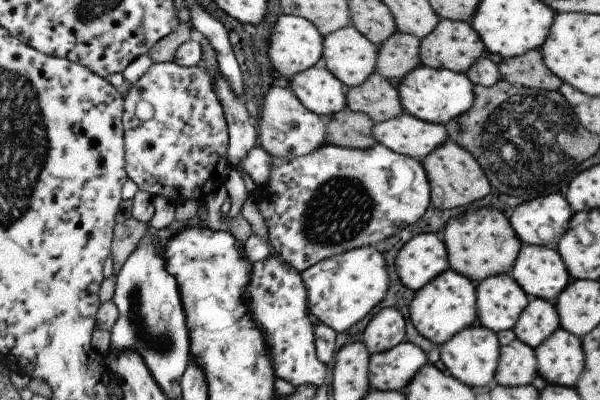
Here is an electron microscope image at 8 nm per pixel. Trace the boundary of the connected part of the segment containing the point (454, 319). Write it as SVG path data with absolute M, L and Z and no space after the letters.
M448 268L430 280L423 289L417 291L410 305L410 312L417 332L438 346L443 345L463 328L478 324L475 283Z

